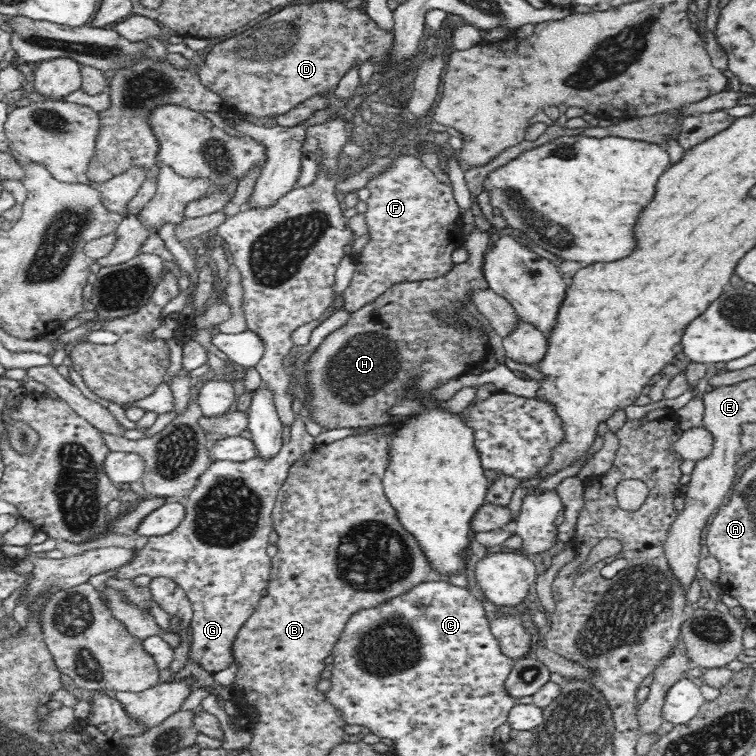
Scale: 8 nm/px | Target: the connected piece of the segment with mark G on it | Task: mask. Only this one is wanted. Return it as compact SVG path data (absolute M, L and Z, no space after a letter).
M298 415L294 416L294 424L291 426L290 440L284 444L283 447L274 455L271 456L267 461L262 457L250 458L250 460L232 462L231 460L217 460L212 461L210 466L197 478L195 487L189 491L183 505L185 506L184 520L180 522L180 526L173 532L163 536L152 536L148 537L146 546L139 551L138 556L131 564L126 563L118 568L116 575L111 578L122 579L135 579L137 576L146 575L154 578L168 578L174 583L178 584L185 592L193 608L193 617L191 618L192 628L192 651L189 656L196 661L206 672L215 674L220 670L227 669L231 664L234 663L234 655L232 655L232 646L236 640L236 635L240 628L244 626L244 623L250 618L250 615L256 606L260 602L260 599L264 597L264 590L268 589L269 579L271 576L272 563L268 557L268 546L270 545L269 536L274 532L272 512L275 507L277 496L279 495L280 487L285 483L288 478L289 468L293 462L296 462L297 458L300 458L307 450L315 447L314 437L312 437L307 431L304 423L300 420Z

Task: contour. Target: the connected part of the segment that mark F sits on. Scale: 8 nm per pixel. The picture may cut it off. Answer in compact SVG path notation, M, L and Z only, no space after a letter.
M400 155L379 176L366 185L370 191L367 198L366 223L370 238L360 253L349 286L344 290L343 309L354 313L365 304L371 303L392 284L432 280L443 277L456 265L451 259L452 253L464 241L461 229L461 211L453 195L453 187L438 182L436 176L425 166L422 159L411 155Z

